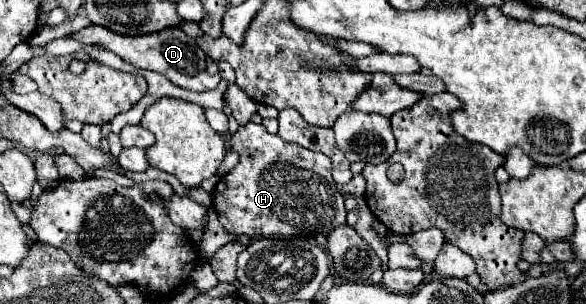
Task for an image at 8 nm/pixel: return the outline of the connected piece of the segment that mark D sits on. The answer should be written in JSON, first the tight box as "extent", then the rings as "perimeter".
{"extent":[73,25,219,91],"perimeter":[[[91,25],[73,35],[81,43],[99,45],[103,49],[109,49],[117,53],[125,63],[137,67],[137,69],[149,69],[165,75],[171,83],[189,89],[189,91],[211,91],[219,85],[219,75],[207,75],[205,73],[205,53],[193,43],[193,39],[183,33],[181,29],[163,29],[149,35],[121,35],[115,31],[109,31],[107,27]]]}

